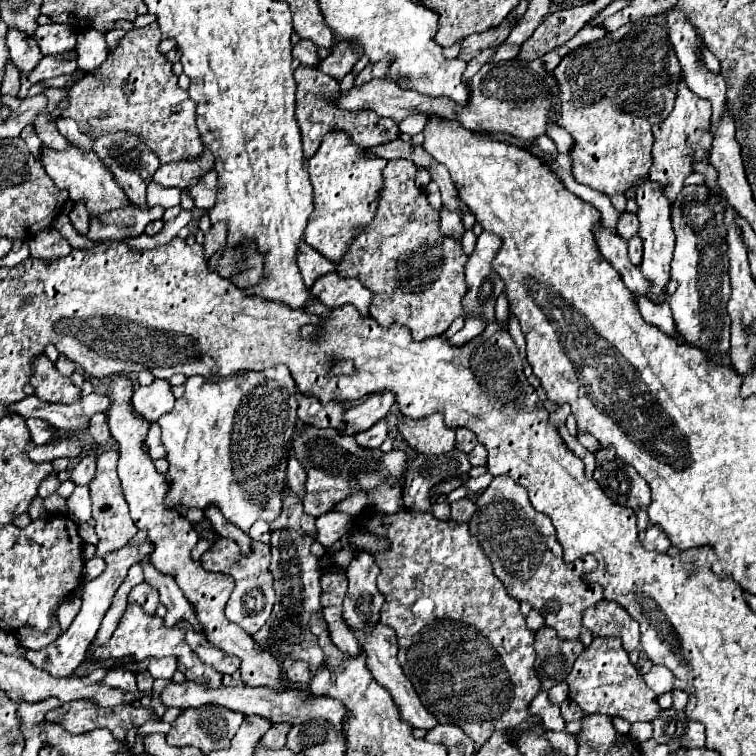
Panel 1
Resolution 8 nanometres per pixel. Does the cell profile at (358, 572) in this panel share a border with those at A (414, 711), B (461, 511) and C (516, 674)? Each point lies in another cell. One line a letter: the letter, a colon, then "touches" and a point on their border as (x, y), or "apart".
A: touches (365, 629)
B: apart
C: touches (377, 585)

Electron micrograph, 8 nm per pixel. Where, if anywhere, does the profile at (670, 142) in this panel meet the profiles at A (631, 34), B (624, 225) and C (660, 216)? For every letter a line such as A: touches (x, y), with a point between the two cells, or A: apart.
A: touches (659, 122)
B: apart
C: touches (660, 188)

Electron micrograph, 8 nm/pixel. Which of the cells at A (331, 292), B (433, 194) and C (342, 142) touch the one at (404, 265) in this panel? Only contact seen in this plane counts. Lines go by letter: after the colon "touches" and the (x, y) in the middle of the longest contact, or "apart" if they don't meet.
A: touches (363, 285)
B: touches (430, 203)
C: touches (372, 217)

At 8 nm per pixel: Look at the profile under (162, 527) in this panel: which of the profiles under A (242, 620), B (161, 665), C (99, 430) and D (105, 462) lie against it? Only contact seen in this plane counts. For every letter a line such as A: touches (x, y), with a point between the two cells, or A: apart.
A: touches (228, 597)
B: apart
C: touches (107, 425)
D: touches (122, 491)

